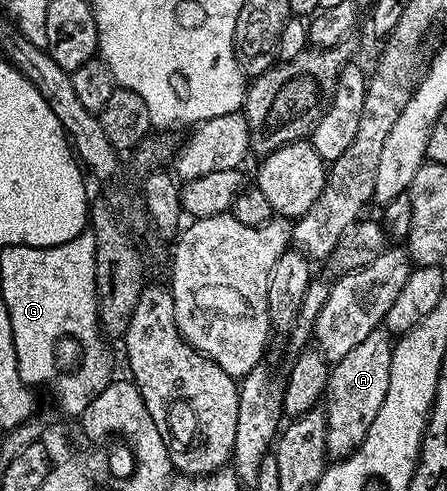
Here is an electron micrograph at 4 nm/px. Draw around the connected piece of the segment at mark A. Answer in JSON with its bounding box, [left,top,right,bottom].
[325,325,392,460]

